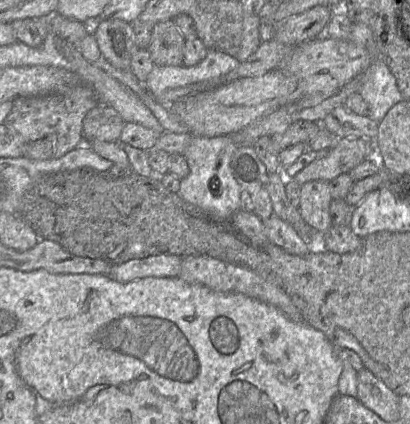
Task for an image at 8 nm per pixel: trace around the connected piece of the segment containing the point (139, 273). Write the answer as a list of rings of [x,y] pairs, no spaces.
[[[157,254],[113,265],[109,276],[119,282],[131,282],[147,277],[178,277],[183,257]]]

